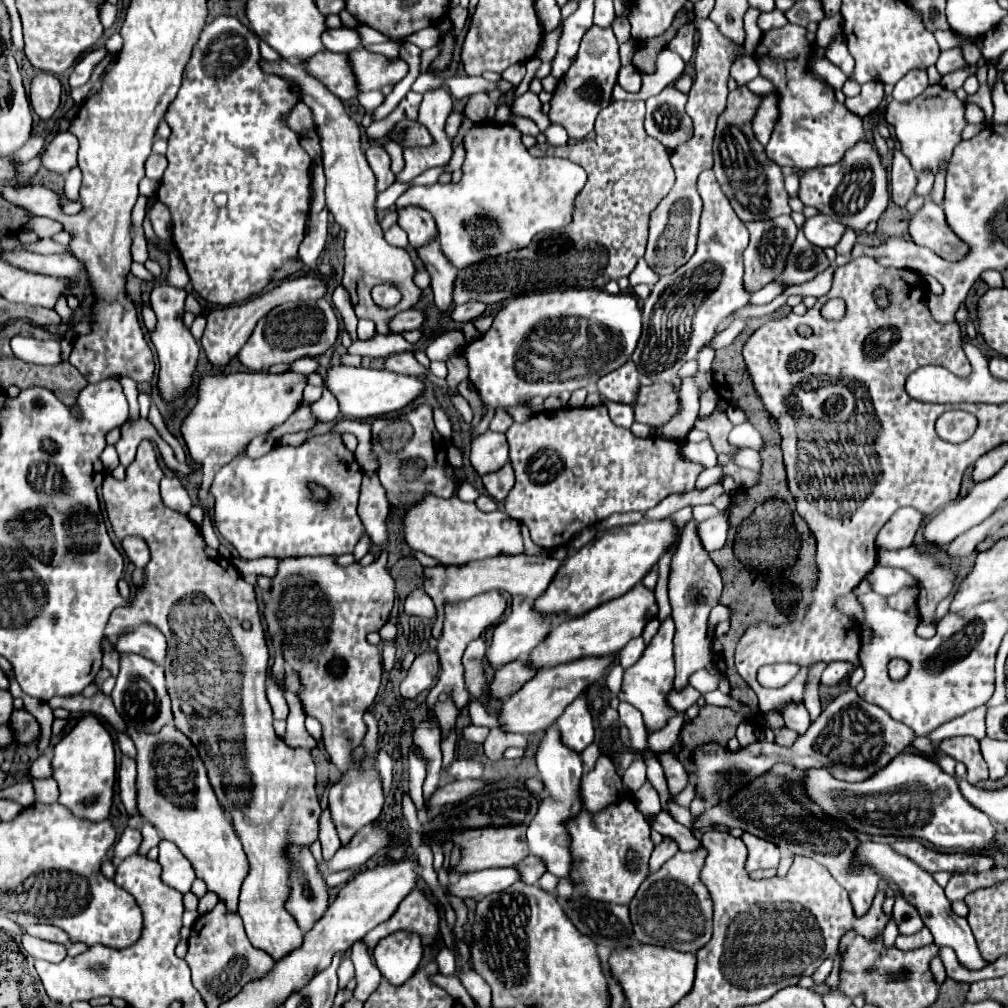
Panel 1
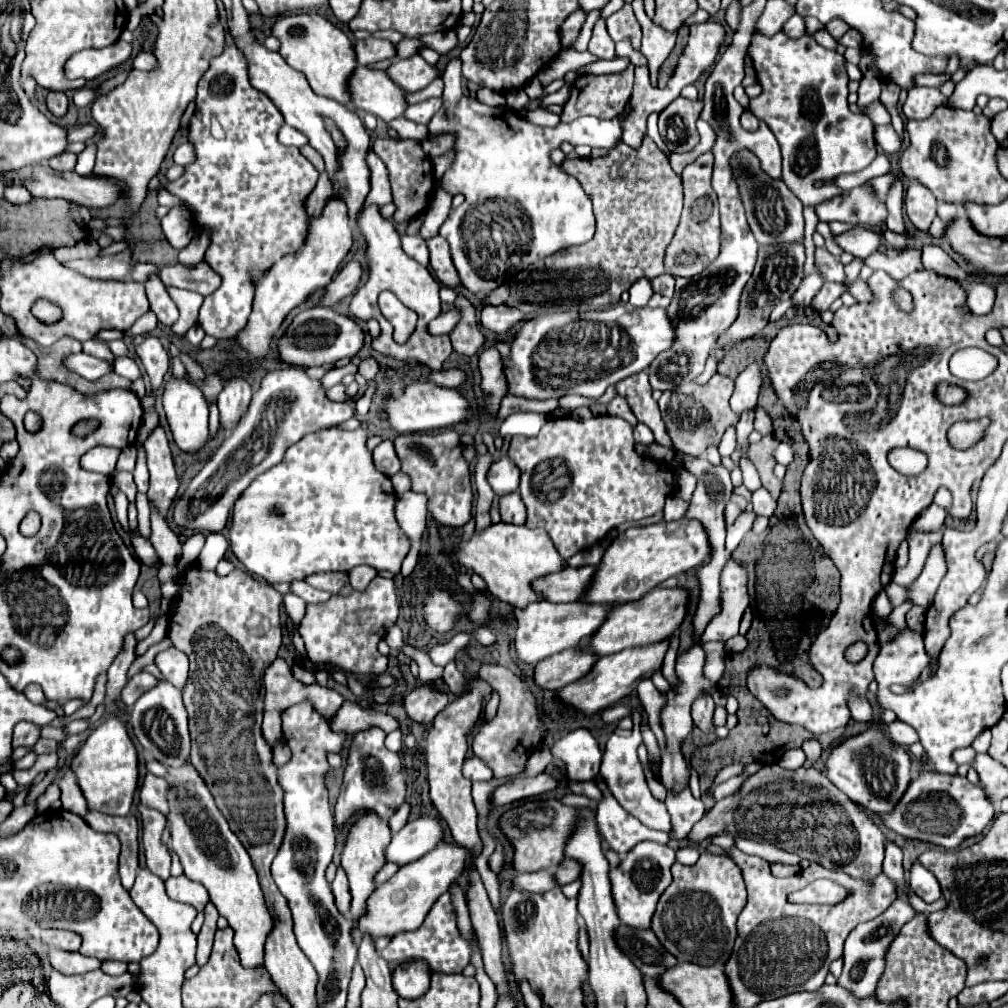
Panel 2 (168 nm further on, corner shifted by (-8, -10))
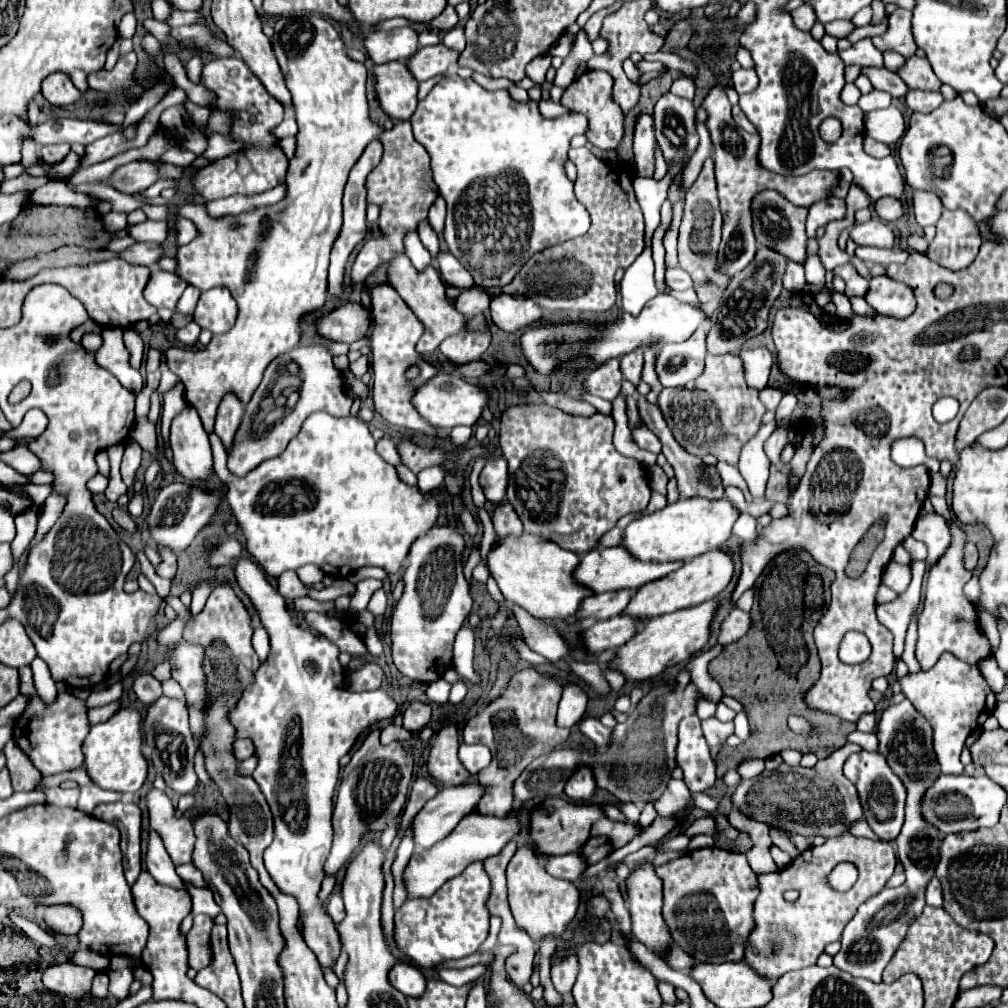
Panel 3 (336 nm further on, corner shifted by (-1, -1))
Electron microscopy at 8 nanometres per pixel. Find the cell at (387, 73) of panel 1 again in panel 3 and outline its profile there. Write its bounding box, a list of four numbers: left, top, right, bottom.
[408,43,460,81]

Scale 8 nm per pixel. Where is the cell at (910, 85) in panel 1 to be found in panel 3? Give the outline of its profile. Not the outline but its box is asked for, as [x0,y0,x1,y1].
[906,91,944,113]

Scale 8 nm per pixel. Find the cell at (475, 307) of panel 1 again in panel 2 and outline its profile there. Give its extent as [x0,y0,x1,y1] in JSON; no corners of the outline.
[479,306,523,334]

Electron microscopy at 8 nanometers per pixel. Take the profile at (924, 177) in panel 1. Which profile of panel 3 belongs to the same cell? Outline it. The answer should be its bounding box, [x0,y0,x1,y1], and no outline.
[928,209,982,271]

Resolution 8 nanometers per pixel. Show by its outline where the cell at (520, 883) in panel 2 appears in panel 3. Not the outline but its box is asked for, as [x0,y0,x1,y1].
[544,853,588,881]

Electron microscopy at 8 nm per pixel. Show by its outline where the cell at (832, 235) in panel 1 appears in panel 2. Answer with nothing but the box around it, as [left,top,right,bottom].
[835,228,881,260]

